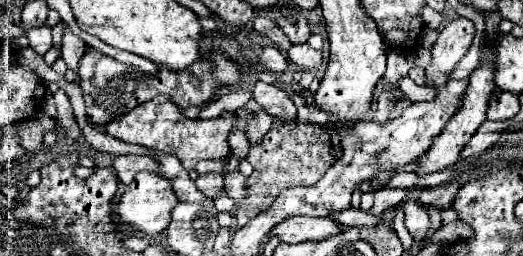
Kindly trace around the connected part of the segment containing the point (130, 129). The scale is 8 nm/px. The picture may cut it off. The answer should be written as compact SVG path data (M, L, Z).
M157 96L137 108L133 108L129 114L113 120L107 124L107 134L113 138L119 138L123 142L143 144L157 152L169 152L175 154L181 164L187 170L193 170L199 160L227 160L229 158L229 134L233 130L233 114L223 112L219 118L211 120L189 120L183 116L183 112L163 96Z

